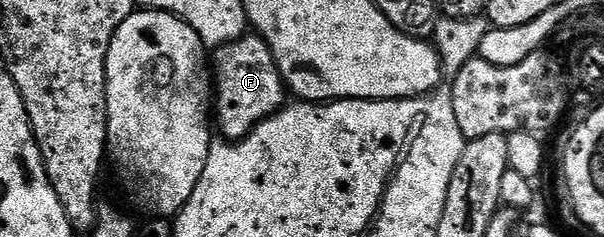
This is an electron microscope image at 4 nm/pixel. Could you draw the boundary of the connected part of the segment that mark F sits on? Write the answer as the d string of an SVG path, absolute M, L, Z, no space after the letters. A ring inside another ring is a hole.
M247 33L242 38L228 45L217 48L212 55L212 111L216 116L216 127L222 130L221 138L226 141L237 141L246 138L258 123L264 122L269 115L275 115L288 103L286 84L278 71L270 47L257 33Z

